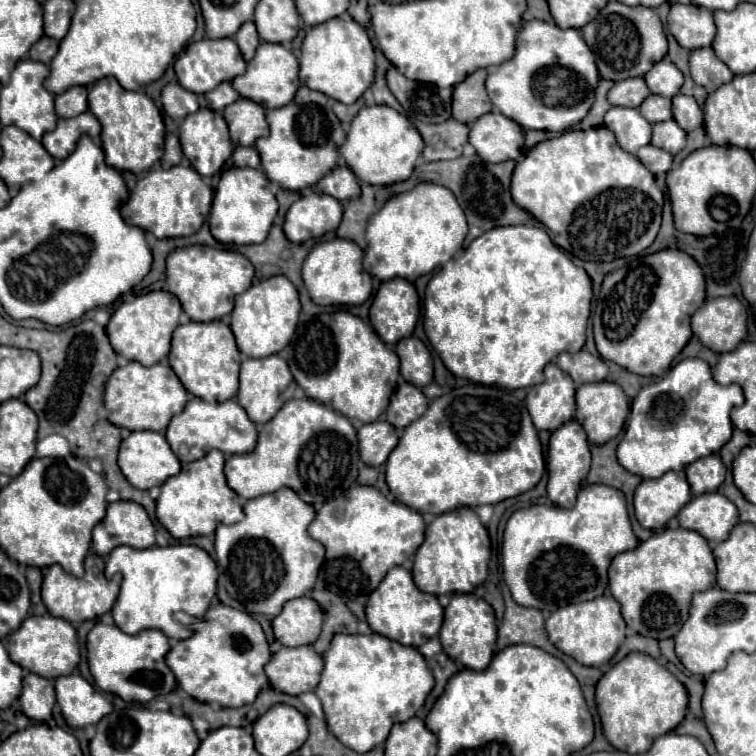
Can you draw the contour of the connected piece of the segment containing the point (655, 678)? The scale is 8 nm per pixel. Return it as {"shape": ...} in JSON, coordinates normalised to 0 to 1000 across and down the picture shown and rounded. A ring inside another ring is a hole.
{"shape":[[[835,862],[821,876],[808,881],[790,902],[787,926],[800,976],[808,987],[829,997],[856,995],[864,979],[890,968],[903,955],[909,942],[906,907],[880,881],[851,862]]]}

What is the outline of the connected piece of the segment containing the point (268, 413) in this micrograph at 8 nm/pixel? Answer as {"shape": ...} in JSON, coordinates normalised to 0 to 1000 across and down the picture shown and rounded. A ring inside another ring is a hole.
{"shape":[[[361,468],[361,471],[353,471],[353,474],[327,474],[321,481],[319,481],[319,497],[316,497],[316,521],[313,521],[313,529],[316,534],[324,540],[324,545],[329,548],[329,553],[337,558],[337,561],[351,561],[353,556],[358,556],[358,550],[364,550],[364,545],[380,532],[388,526],[390,521],[390,503],[380,487],[380,479]]]}

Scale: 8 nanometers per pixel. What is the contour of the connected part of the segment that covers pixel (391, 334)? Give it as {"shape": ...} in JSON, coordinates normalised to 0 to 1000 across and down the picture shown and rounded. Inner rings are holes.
{"shape":[[[522,368],[501,378],[488,423],[509,455],[525,455],[546,442],[554,418],[554,392],[541,370]]]}

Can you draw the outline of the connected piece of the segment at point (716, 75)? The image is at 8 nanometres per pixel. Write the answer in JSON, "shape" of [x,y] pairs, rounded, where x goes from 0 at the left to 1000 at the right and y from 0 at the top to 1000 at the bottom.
{"shape":[[[922,63],[911,74],[914,103],[919,111],[933,114],[938,122],[962,111],[970,103],[970,95],[946,74],[943,63]]]}

